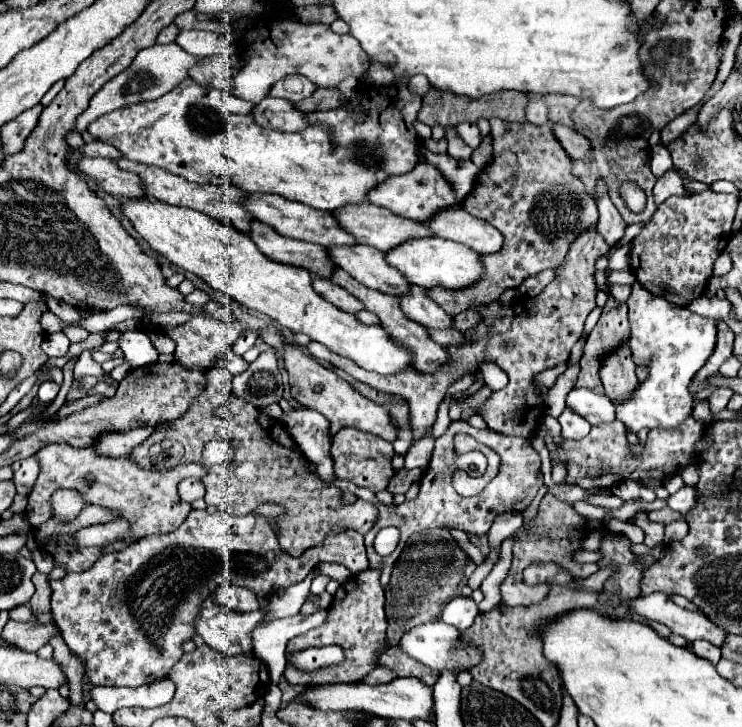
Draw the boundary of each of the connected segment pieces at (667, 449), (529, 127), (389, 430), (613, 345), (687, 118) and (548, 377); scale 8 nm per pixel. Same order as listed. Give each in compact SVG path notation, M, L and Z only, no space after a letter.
M688 416L688 420L684 420L684 424L680 424L680 428L670 428L670 430L654 428L654 430L650 430L646 448L640 454L632 454L630 448L628 448L628 440L626 440L626 428L620 424L620 420L610 422L610 424L592 426L590 434L584 440L574 442L574 440L564 438L560 442L560 446L558 446L560 462L566 466L566 472L568 472L564 484L580 486L580 488L610 488L610 486L614 486L614 482L620 482L620 480L636 480L636 482L642 482L642 484L650 484L654 480L656 484L664 484L666 478L682 474L686 466L696 464L696 448L694 448L694 444L702 436L704 436L704 422Z
M498 118L490 120L492 126L492 138L494 138L494 158L492 162L482 168L478 174L478 180L474 184L472 194L464 200L464 210L468 210L474 216L484 218L492 226L502 226L504 234L504 248L498 254L482 256L486 274L480 282L464 288L464 290L444 290L444 288L432 288L428 290L428 296L442 306L450 316L456 316L468 308L486 308L492 304L506 288L518 288L528 276L534 276L546 268L556 268L564 260L570 242L588 226L598 222L598 208L596 202L584 192L584 184L572 176L572 158L560 148L556 136L552 134L552 128L548 124L534 126L530 122L504 122Z
M288 346L286 348L284 364L286 364L286 370L290 374L292 398L300 406L322 412L322 416L326 416L326 420L330 422L330 430L328 430L330 440L344 426L358 426L360 430L374 434L374 436L380 436L388 442L394 442L398 438L398 426L392 422L390 412L386 408L378 406L372 400L368 400L366 396L362 396L358 390L352 388L352 384L348 384L336 372L324 368L316 358L304 354L300 346Z
M608 298L596 328L588 336L584 356L580 358L580 376L576 386L590 388L598 394L604 394L604 386L600 384L600 376L598 376L600 364L604 356L618 350L628 340L630 340L628 306L616 302L614 298Z
M698 106L692 108L692 110L688 110L688 112L684 112L684 114L678 116L676 120L672 120L672 122L662 130L662 144L666 146L668 142L672 142L672 140L676 140L678 136L682 136L682 134L696 122L696 114L698 114Z
M559 364L550 370L545 370L540 374L534 376L534 383L535 381L540 383L543 386L548 387L549 389L555 384L558 376L567 369L567 364Z

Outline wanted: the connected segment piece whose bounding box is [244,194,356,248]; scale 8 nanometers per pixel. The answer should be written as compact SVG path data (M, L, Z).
M250 194L248 196L248 204L244 204L244 206L248 208L248 212L252 212L256 216L256 220L260 220L264 224L270 224L282 236L304 240L304 242L312 242L312 244L316 242L316 244L320 244L324 248L356 244L356 240L338 224L338 220L330 212L316 212L314 208L284 200L282 196L276 196L276 194L260 194L260 196L258 194Z

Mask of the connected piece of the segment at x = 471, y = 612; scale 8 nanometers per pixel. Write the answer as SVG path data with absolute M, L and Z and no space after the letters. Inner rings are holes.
M458 596L454 600L450 600L444 606L444 612L442 612L442 620L446 624L452 624L456 626L458 630L466 630L474 624L474 618L478 616L478 606L472 598L464 598L464 596Z

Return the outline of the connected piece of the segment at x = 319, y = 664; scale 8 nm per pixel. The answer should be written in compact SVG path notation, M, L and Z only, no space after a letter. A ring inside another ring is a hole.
M326 646L326 648L308 648L298 654L288 656L288 660L304 672L314 672L330 664L340 664L344 660L340 646Z

